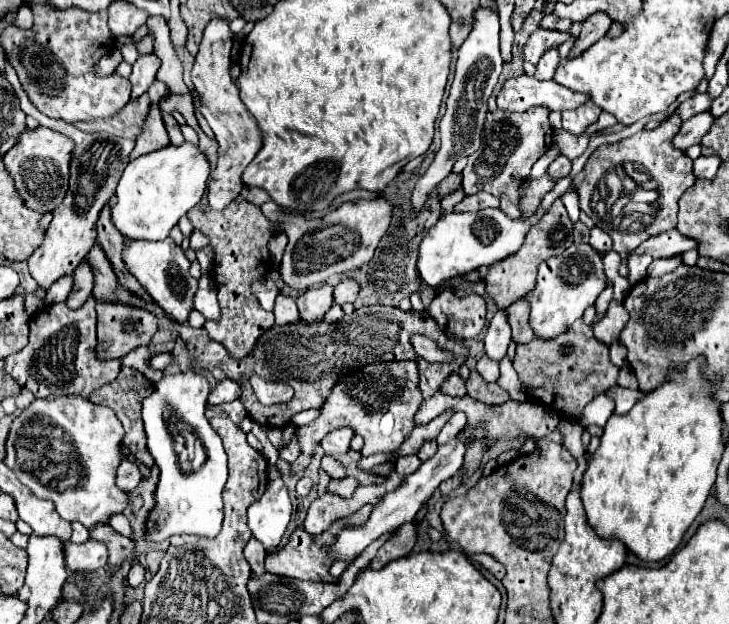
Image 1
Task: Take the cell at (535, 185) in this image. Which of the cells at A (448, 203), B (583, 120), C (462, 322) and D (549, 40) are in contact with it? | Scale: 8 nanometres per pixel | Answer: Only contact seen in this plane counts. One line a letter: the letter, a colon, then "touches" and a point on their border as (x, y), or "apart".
A: apart
B: apart
C: apart
D: apart

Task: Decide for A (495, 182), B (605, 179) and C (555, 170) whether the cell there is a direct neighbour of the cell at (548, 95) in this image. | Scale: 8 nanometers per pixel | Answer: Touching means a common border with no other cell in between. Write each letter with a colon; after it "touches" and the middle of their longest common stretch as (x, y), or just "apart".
A: touches (515, 111)
B: apart
C: apart

